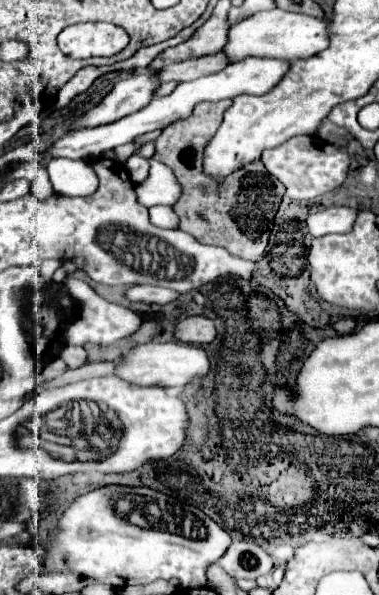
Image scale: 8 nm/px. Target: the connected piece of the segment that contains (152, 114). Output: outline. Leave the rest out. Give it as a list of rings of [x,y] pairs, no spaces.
[[[247,56],[245,60],[235,62],[235,64],[229,64],[227,68],[223,68],[217,74],[201,76],[201,78],[197,78],[193,82],[179,84],[169,96],[153,98],[139,112],[129,114],[129,116],[125,116],[125,118],[121,118],[121,120],[117,120],[113,124],[105,124],[105,126],[97,126],[97,128],[81,128],[81,130],[73,130],[69,134],[65,134],[63,138],[59,138],[53,144],[51,156],[45,162],[41,162],[41,168],[45,168],[47,162],[51,158],[55,158],[55,156],[67,156],[67,158],[75,158],[75,160],[91,160],[91,158],[97,158],[103,150],[117,148],[121,144],[133,142],[141,134],[147,134],[147,132],[151,132],[155,128],[165,128],[171,122],[185,118],[193,110],[193,106],[197,102],[203,102],[203,100],[217,102],[217,100],[223,100],[223,98],[233,98],[237,94],[265,94],[265,92],[269,92],[285,76],[287,70],[289,70],[289,62],[287,60],[263,58],[263,56]]]

